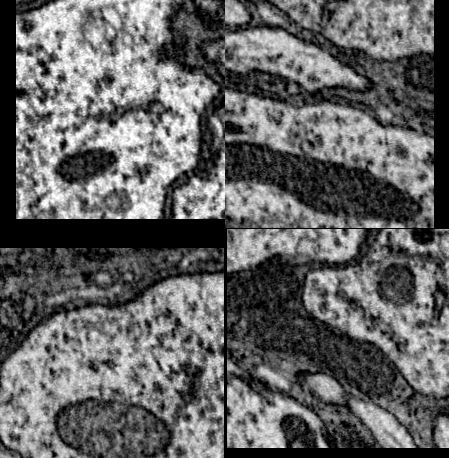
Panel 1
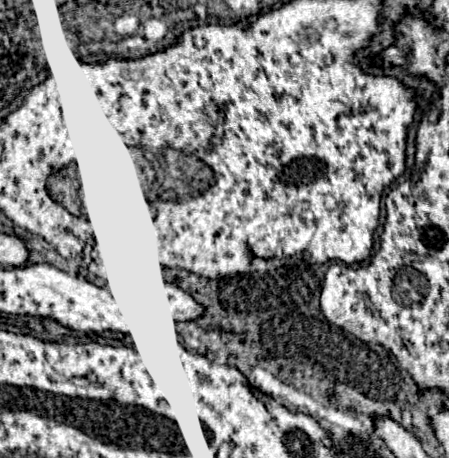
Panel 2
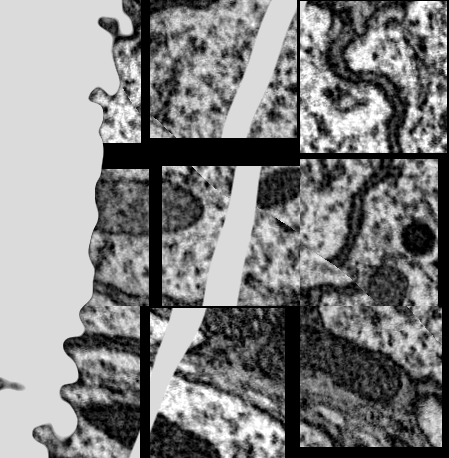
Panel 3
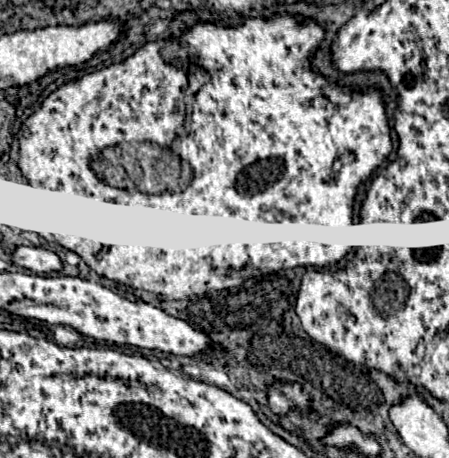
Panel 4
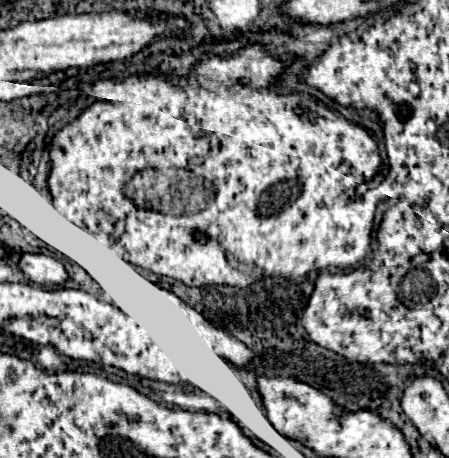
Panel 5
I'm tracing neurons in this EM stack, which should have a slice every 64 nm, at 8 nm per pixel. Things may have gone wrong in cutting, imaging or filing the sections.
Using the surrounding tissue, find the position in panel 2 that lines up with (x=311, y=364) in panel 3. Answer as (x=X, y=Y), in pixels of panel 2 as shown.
(x=303, y=355)

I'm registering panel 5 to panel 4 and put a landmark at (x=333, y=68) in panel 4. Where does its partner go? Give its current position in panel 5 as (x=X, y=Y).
(x=328, y=85)

